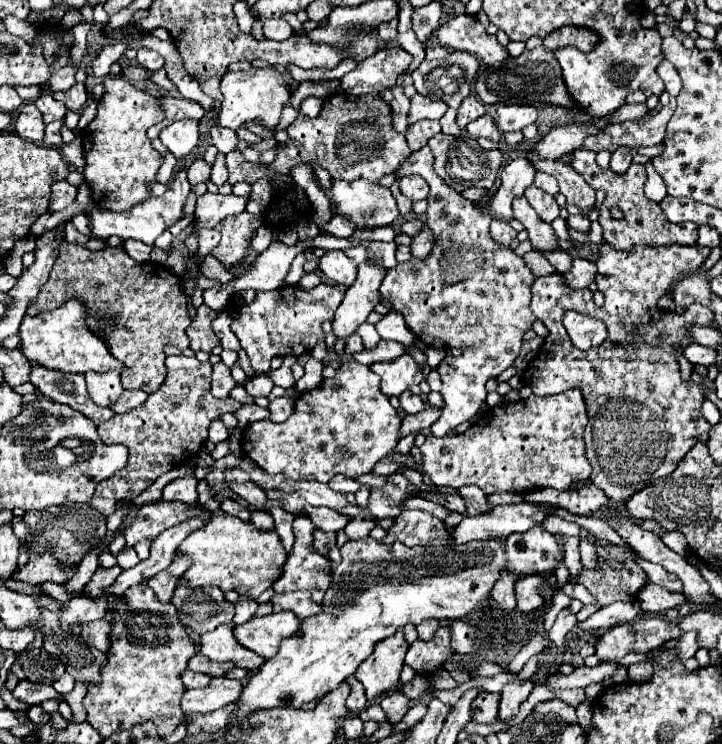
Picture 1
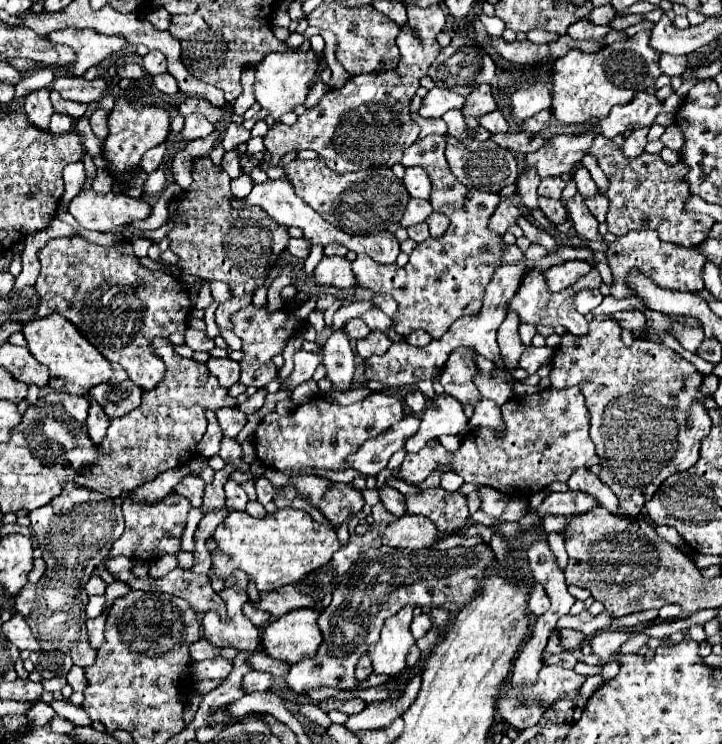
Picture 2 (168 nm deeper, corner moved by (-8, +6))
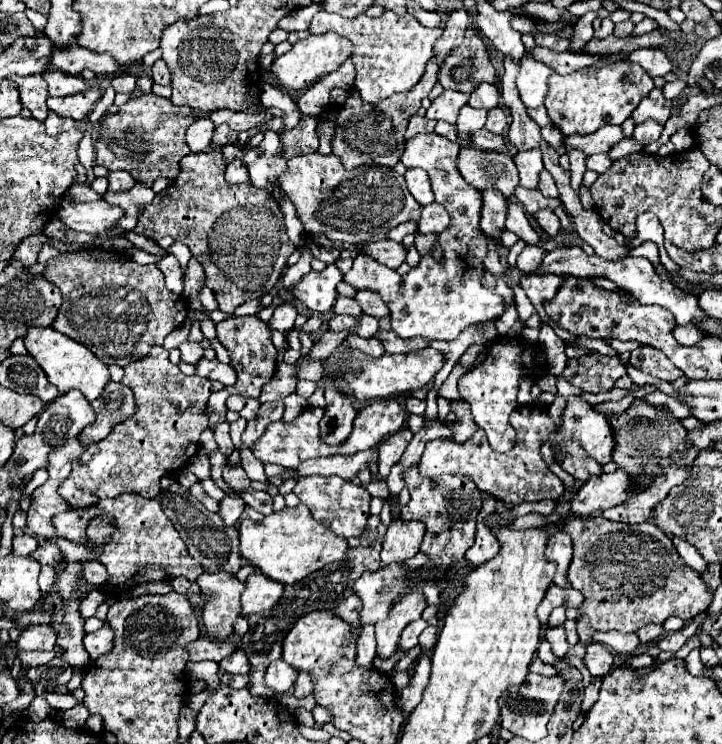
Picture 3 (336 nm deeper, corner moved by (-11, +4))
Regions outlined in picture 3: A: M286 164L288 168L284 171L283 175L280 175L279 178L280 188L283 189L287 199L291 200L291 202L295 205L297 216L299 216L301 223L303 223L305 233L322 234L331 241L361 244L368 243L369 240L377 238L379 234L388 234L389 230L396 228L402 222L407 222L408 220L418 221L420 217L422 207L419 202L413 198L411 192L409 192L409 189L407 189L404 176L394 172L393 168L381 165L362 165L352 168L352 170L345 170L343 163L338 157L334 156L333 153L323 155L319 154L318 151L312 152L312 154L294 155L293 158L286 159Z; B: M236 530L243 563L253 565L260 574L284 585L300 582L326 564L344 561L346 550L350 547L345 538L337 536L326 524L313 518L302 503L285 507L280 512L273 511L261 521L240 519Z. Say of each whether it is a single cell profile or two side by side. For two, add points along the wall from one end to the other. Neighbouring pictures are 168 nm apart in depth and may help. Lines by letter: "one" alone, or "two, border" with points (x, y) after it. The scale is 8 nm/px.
A: one
B: one

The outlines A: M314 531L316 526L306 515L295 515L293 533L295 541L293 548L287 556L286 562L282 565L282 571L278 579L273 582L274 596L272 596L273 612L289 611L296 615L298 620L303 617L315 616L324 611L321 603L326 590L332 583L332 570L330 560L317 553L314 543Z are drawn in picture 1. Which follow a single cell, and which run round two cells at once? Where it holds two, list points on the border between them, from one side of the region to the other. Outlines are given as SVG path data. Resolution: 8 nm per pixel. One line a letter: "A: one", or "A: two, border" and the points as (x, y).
A: two, border (276, 594), (304, 590), (320, 604)

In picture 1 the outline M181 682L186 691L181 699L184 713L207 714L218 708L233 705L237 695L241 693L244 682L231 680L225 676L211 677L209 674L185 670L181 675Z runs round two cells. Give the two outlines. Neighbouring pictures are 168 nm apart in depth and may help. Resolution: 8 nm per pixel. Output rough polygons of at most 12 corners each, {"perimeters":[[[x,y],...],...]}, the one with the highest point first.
{"perimeters":[[[185,670],[181,682],[186,689],[204,688],[209,674]],[[212,677],[204,688],[186,689],[184,713],[207,714],[233,705],[244,682]]]}

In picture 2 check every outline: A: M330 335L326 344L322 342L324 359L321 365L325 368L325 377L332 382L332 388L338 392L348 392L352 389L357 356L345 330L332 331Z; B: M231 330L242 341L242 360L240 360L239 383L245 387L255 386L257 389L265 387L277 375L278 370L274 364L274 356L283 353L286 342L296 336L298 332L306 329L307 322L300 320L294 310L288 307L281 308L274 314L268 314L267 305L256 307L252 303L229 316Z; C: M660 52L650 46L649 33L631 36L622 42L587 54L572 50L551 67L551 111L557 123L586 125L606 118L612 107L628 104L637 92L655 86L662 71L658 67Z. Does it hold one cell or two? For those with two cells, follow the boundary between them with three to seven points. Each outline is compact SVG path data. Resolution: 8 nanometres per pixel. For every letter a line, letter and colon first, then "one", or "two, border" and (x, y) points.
A: one
B: one
C: one

